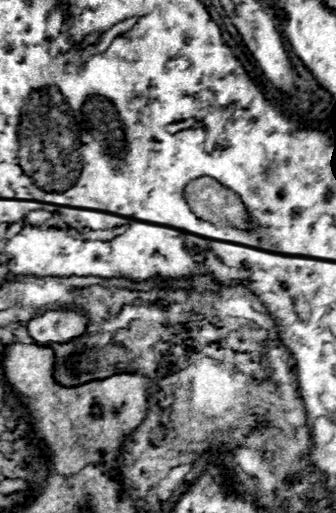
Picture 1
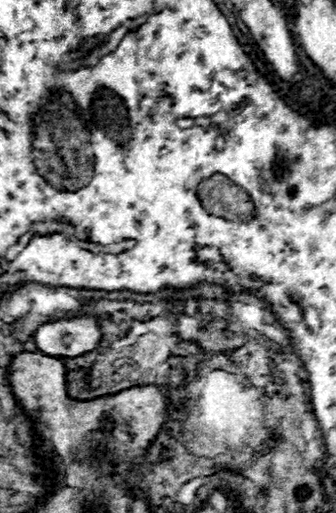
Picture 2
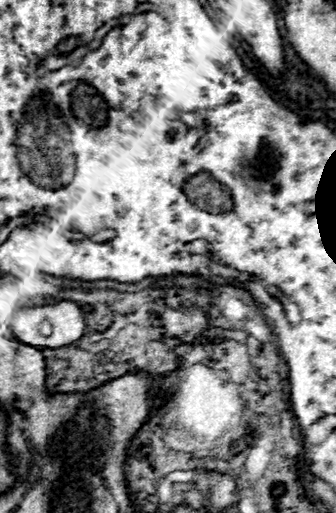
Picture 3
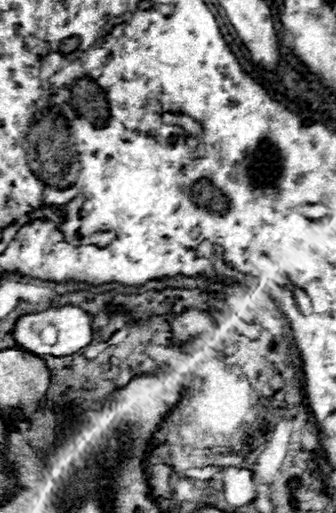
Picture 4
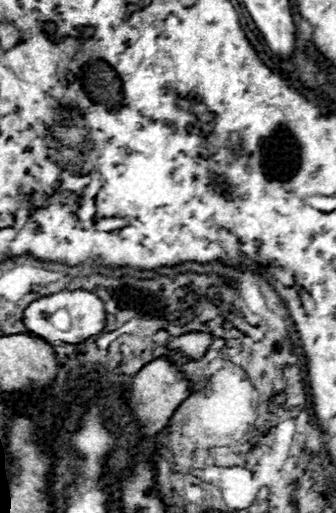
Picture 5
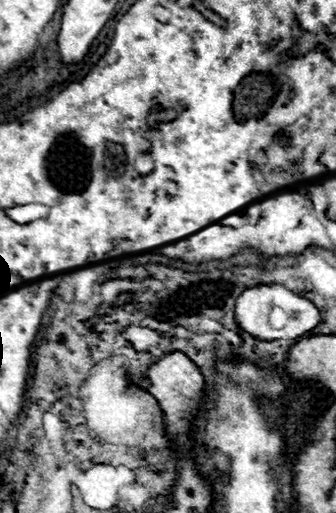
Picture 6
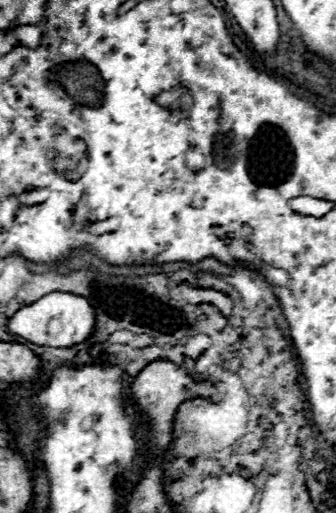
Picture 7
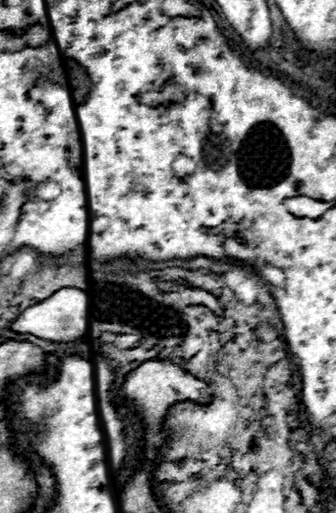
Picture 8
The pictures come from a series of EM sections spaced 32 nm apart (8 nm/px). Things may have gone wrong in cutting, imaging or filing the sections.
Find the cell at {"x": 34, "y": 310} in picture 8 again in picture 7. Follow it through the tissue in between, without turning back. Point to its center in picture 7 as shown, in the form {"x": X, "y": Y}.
{"x": 59, "y": 320}

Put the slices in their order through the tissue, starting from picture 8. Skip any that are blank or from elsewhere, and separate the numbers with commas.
8, 7, 6, 5, 4, 3, 2, 1

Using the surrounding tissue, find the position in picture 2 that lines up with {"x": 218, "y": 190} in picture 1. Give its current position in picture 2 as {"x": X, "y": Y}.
{"x": 229, "y": 186}

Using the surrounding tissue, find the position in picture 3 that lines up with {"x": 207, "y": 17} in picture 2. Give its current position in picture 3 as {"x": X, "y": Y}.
{"x": 192, "y": 19}

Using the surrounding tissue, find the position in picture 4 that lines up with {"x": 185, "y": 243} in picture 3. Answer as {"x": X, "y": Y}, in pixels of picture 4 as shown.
{"x": 187, "y": 248}

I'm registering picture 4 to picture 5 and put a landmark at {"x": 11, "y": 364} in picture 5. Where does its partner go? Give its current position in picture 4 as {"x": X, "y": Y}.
{"x": 0, "y": 379}

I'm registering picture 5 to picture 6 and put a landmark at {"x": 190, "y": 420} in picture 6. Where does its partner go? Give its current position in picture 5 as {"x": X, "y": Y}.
{"x": 147, "y": 422}

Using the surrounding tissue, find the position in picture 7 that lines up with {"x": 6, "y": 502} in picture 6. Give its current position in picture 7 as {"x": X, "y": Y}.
{"x": 326, "y": 509}

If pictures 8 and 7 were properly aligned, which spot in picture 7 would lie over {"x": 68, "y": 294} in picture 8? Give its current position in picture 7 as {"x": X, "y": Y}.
{"x": 56, "y": 296}

